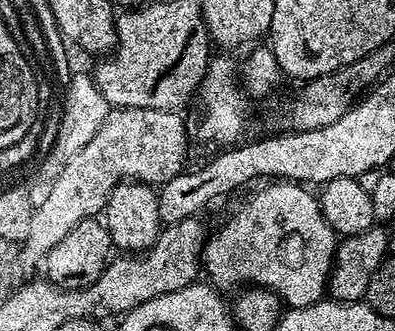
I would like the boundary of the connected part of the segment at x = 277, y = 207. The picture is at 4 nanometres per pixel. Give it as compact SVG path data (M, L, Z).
M284 179L265 185L265 189L250 194L217 227L216 234L207 238L203 272L220 291L243 285L259 287L272 289L285 306L297 309L312 305L325 296L328 288L338 235L326 223L317 194L311 193L311 188Z

